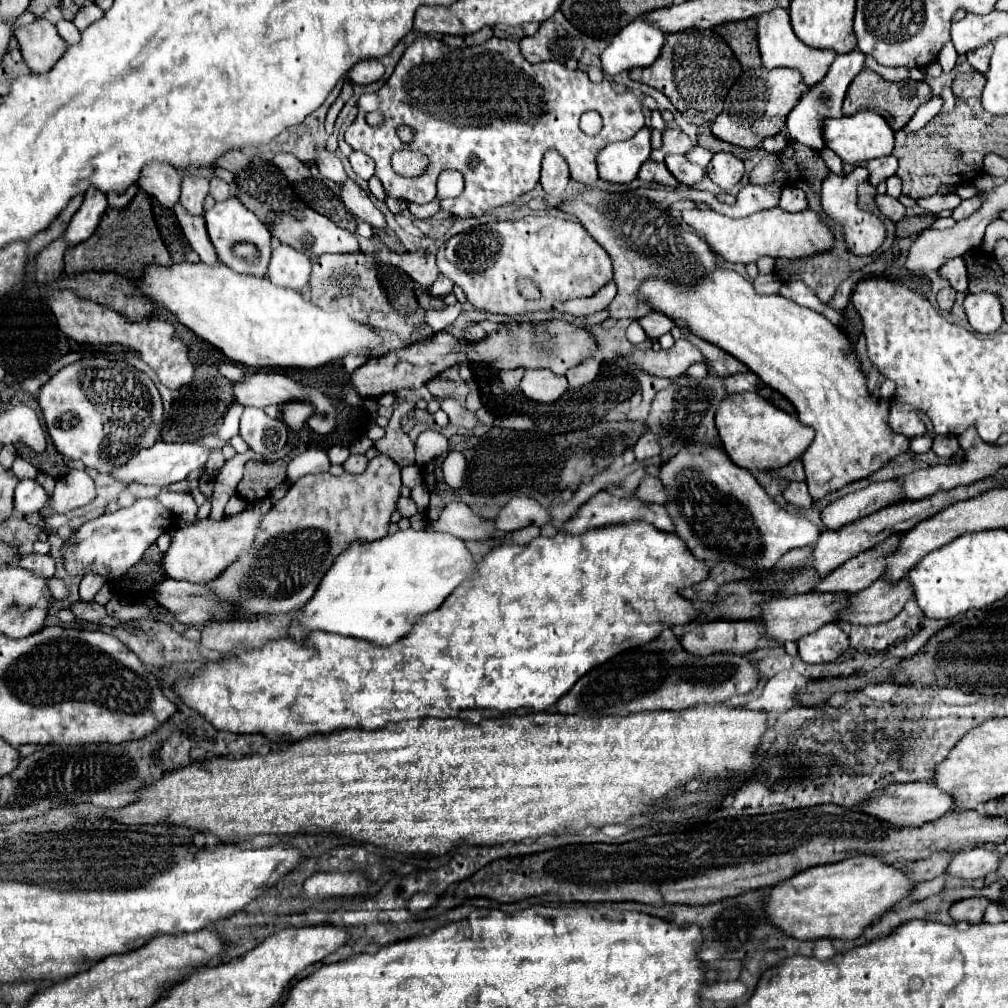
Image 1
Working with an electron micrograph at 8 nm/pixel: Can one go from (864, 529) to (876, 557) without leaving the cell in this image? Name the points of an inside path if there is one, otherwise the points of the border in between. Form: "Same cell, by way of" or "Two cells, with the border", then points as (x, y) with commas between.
Two cells, with the border (826, 577), (826, 575), (844, 565), (851, 558), (857, 557), (860, 553), (883, 543), (889, 536), (893, 534), (899, 535)

